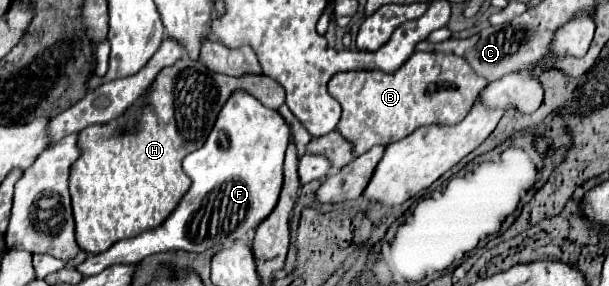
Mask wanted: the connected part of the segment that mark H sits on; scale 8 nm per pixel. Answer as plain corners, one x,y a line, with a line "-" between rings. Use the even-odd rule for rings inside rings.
180,58
176,64
158,72
144,94
144,106
140,112
136,106
130,106
118,118
104,124
92,124
78,134
80,156
70,170
70,196
76,220
76,242
84,252
98,254
108,250
114,242
132,238
148,228
156,228
166,220
166,216
176,208
184,192
190,188
190,180
182,170
182,158
206,142
220,108
236,88
248,90
272,110
278,110
278,106
282,106
286,100
286,90
280,86
280,82
264,74
242,74
236,78
216,74
198,60
-
128,122
134,126
128,128

